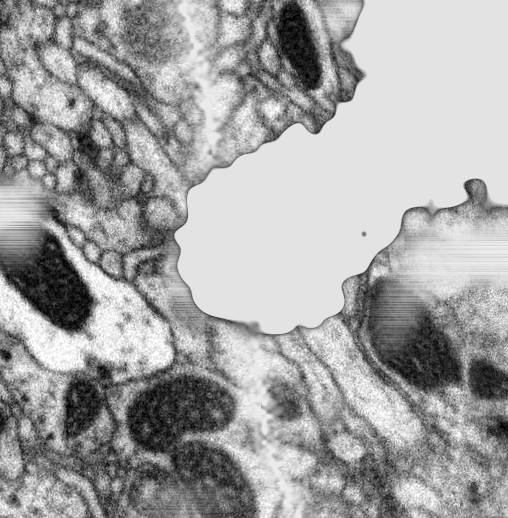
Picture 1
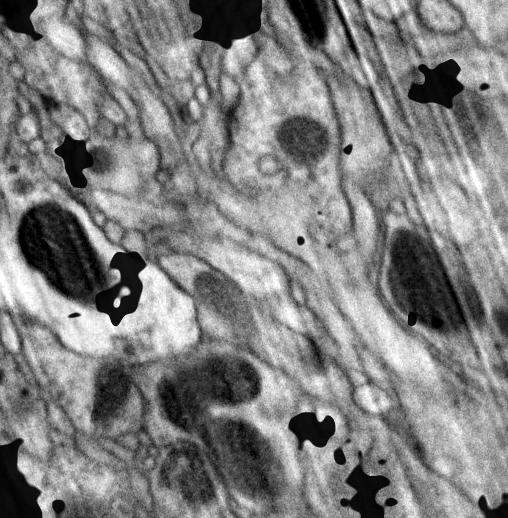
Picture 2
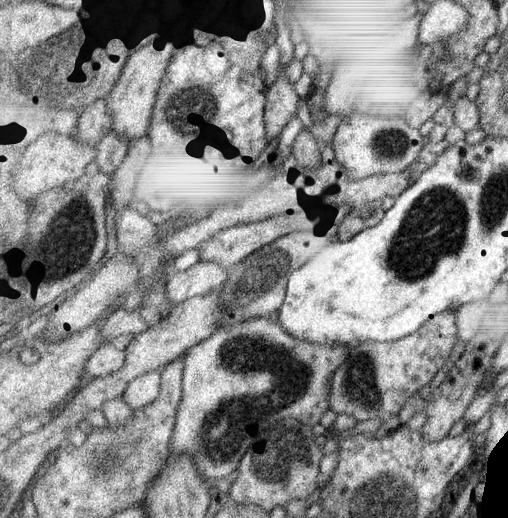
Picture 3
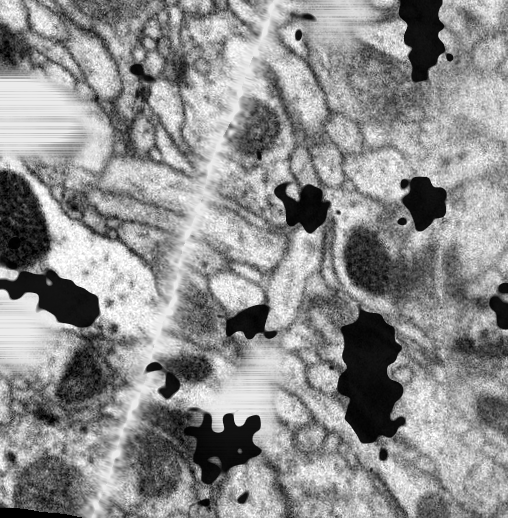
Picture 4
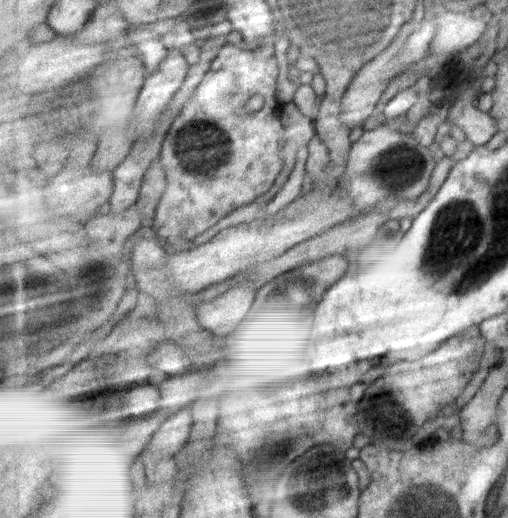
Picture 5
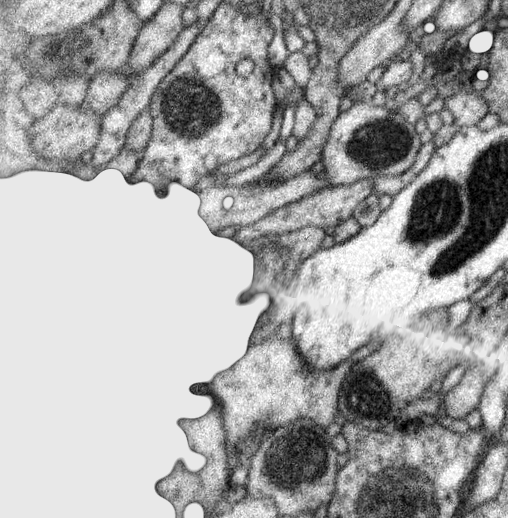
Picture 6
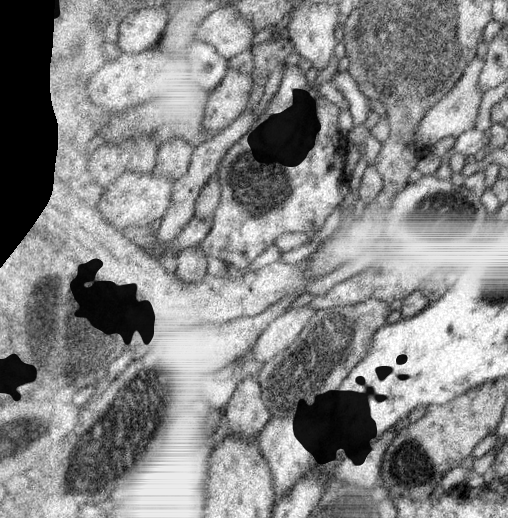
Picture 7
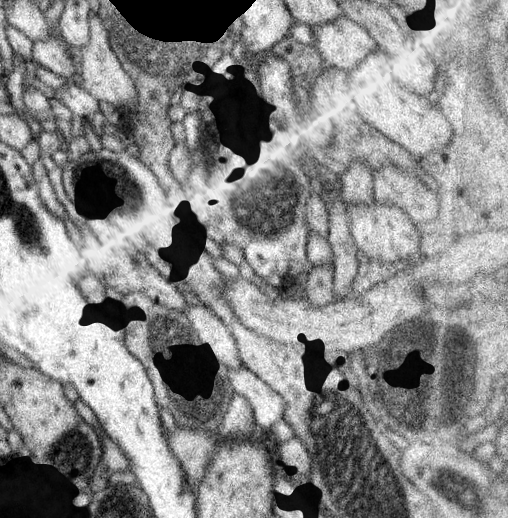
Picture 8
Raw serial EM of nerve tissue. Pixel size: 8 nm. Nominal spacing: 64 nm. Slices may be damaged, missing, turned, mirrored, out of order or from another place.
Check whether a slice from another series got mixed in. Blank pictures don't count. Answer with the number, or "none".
none

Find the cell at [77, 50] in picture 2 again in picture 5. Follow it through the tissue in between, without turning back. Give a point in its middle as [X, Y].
[456, 32]

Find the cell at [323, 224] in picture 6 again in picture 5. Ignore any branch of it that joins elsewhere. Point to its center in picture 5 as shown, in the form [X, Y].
[354, 238]

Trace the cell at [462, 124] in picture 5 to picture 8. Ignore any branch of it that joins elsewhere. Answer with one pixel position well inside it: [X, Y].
[11, 131]

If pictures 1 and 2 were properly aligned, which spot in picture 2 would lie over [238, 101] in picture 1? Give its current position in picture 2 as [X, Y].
[251, 58]

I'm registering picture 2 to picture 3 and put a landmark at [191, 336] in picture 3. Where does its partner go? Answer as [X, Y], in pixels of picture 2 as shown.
[287, 368]

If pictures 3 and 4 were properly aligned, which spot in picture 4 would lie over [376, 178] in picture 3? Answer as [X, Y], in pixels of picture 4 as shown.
[69, 167]

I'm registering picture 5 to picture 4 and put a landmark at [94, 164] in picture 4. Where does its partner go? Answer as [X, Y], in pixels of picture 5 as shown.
[368, 195]

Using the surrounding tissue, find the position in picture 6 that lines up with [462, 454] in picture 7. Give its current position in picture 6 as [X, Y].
[415, 389]

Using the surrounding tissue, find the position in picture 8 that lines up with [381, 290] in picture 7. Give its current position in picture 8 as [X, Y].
[128, 280]

